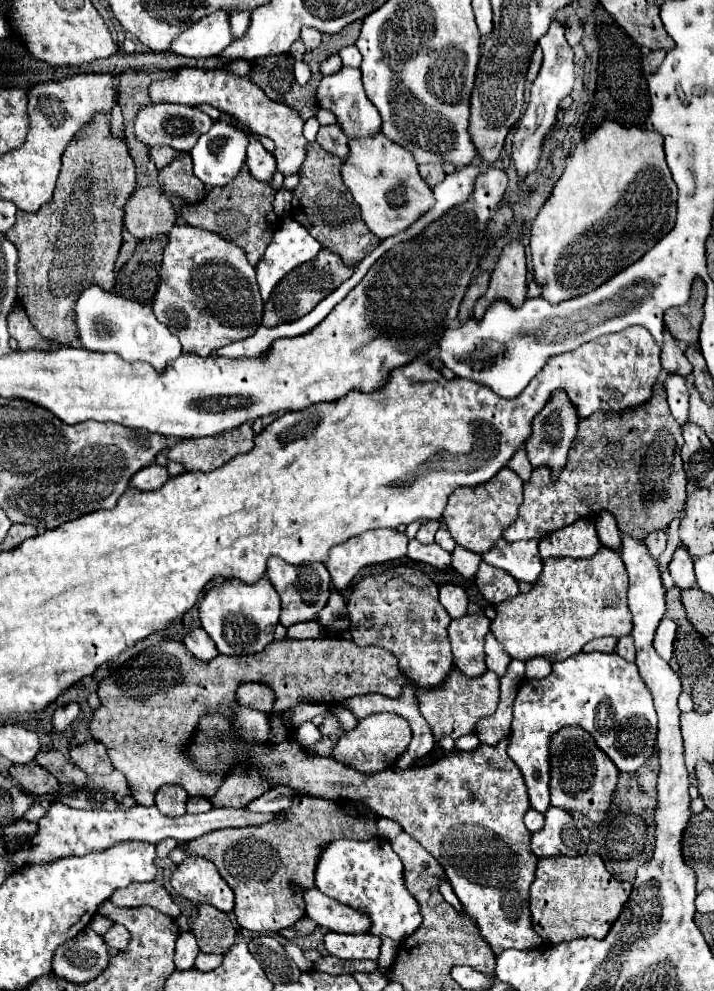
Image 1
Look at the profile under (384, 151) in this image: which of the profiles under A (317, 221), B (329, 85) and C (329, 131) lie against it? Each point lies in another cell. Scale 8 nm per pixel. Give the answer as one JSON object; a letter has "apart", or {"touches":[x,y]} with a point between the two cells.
{"A":{"touches":[357,203]},"B":{"touches":[364,137]},"C":{"touches":[348,148]}}

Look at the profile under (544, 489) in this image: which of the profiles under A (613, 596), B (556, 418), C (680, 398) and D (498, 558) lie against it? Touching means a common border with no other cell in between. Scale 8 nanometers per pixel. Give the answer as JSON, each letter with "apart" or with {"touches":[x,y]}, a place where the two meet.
{"A":{"touches":[612,516]},"B":{"touches":[566,457]},"C":{"touches":[669,408]},"D":{"touches":[519,540]}}

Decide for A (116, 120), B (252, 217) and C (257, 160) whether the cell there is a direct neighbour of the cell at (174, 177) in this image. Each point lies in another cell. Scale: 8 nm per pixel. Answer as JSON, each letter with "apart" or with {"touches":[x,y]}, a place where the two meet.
{"A":"apart","B":{"touches":[197,202]},"C":"apart"}

